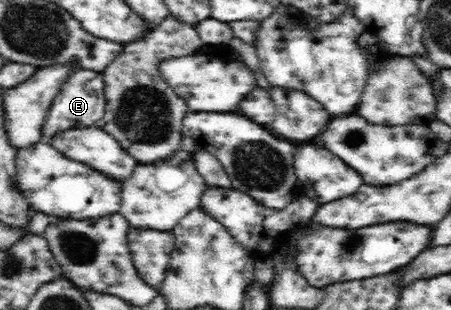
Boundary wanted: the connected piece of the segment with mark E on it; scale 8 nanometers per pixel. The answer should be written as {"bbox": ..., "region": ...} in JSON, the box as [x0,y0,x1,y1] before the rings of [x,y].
{"bbox":[42,68,105,137],"region":[[[79,68],[79,73],[75,73],[75,77],[71,77],[71,79],[67,79],[67,85],[63,85],[63,89],[59,91],[59,95],[51,104],[51,109],[48,109],[49,115],[47,115],[42,127],[43,135],[54,137],[58,133],[67,131],[67,129],[91,127],[91,125],[95,125],[97,119],[103,117],[105,105],[102,72]]]}

